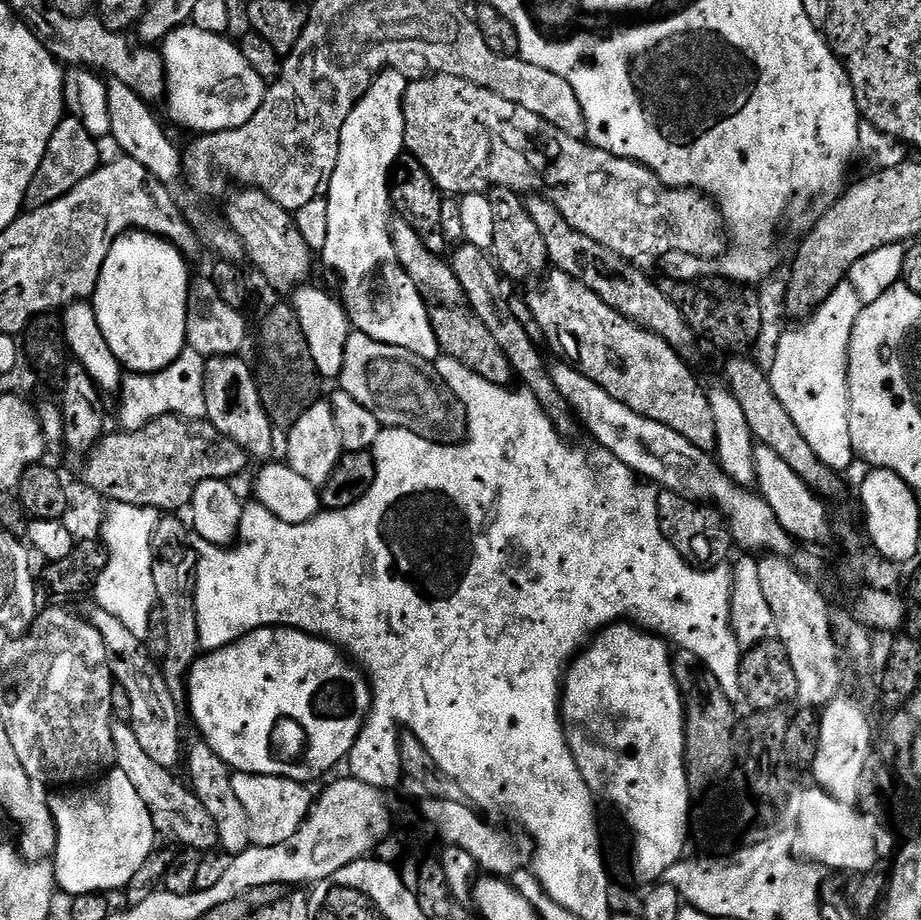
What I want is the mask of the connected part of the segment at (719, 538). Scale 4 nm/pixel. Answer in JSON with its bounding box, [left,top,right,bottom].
[658,492,734,568]

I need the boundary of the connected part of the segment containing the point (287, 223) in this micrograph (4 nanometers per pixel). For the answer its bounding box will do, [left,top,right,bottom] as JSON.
[222,186,314,294]

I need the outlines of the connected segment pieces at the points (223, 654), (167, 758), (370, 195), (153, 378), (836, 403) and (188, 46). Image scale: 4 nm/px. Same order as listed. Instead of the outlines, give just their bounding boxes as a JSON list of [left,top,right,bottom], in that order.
[[186,628,372,782],[86,606,182,770],[322,68,442,362],[119,347,206,432],[770,282,862,470],[162,26,266,134]]

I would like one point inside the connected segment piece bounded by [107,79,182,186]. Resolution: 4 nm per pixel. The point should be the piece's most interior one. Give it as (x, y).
(137, 130)

